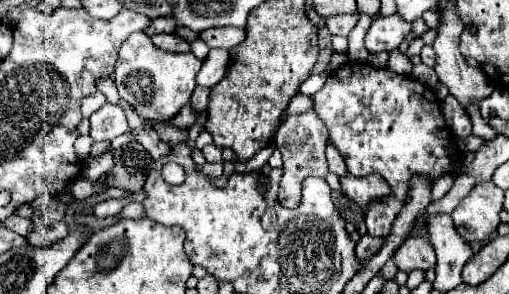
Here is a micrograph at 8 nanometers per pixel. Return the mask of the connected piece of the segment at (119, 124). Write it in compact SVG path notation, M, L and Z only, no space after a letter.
M106 103L90 115L90 137L94 141L112 141L128 131L126 115L118 105Z

